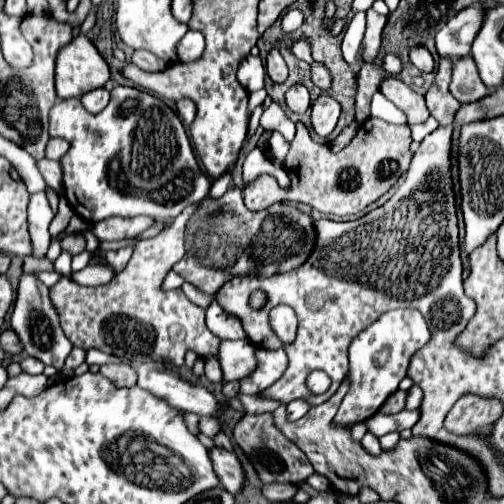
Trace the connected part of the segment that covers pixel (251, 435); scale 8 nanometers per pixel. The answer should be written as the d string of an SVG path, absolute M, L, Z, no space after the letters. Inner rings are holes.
M260 414L260 416L244 416L242 420L236 422L232 428L232 438L236 446L242 450L242 454L252 462L258 478L262 484L272 484L272 482L302 482L310 474L314 474L310 462L302 454L302 450L292 444L288 438L282 436L280 430L274 428L272 424L272 414Z

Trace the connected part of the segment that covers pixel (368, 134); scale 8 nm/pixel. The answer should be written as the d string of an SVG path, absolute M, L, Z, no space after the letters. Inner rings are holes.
M370 118L360 126L358 134L346 148L340 152L330 152L328 144L316 144L310 138L308 128L302 122L296 122L296 136L284 162L284 170L290 176L290 188L282 188L274 176L260 176L244 188L244 204L250 210L264 210L270 204L290 200L310 204L322 214L358 214L376 202L382 194L386 194L408 170L412 160L410 144L410 128L392 126L380 118Z

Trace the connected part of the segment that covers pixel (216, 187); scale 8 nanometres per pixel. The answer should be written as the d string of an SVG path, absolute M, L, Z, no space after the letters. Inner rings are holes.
M227 172L218 180L214 180L214 184L212 184L212 188L210 188L210 192L208 192L206 198L218 198L218 196L224 196L226 190L230 188L230 182L232 182L232 175L230 172Z

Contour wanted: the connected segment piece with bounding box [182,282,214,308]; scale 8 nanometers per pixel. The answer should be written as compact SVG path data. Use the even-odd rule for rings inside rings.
M188 282L182 284L182 290L184 290L184 294L186 294L194 304L198 304L198 306L202 306L202 308L206 308L206 306L210 304L210 300L214 298L214 296L208 296L208 294L196 290L196 288L194 288L192 284L188 284Z

